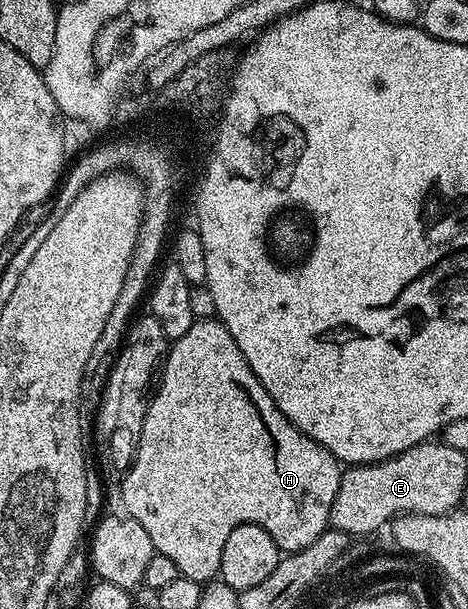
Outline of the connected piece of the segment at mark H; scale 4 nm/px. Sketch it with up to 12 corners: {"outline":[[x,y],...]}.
{"outline":[[223,322],[168,346],[120,482],[181,576],[330,528],[342,462]]}

